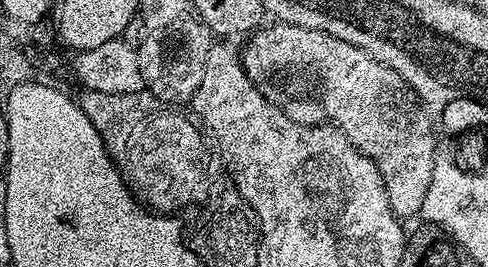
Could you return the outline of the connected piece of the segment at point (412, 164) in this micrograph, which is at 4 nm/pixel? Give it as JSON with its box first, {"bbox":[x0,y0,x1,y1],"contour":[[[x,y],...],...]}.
{"bbox":[240,24,436,218],"contour":[[[270,24],[274,25],[249,34],[250,42],[240,53],[252,84],[285,111],[288,119],[301,125],[329,123],[341,129],[380,171],[395,215],[417,218],[432,183],[436,133],[410,86],[392,67],[372,59],[360,47],[344,43],[344,39],[299,25]]]}

